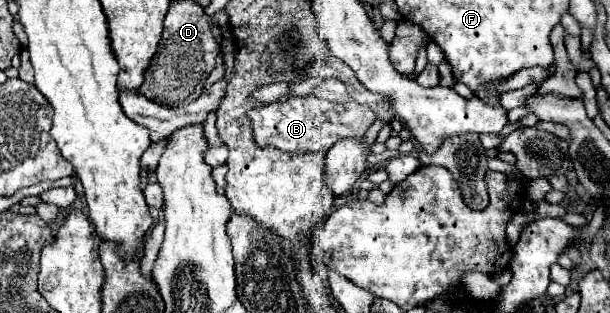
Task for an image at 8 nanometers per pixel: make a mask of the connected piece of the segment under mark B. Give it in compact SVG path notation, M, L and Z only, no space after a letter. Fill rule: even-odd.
M314 95L306 97L290 97L284 103L272 103L266 107L258 107L248 111L248 119L252 125L254 141L260 147L272 145L286 153L318 153L326 157L326 151L340 139L352 137L360 139L374 123L374 111L356 101L350 103L332 103L326 99L318 99Z

